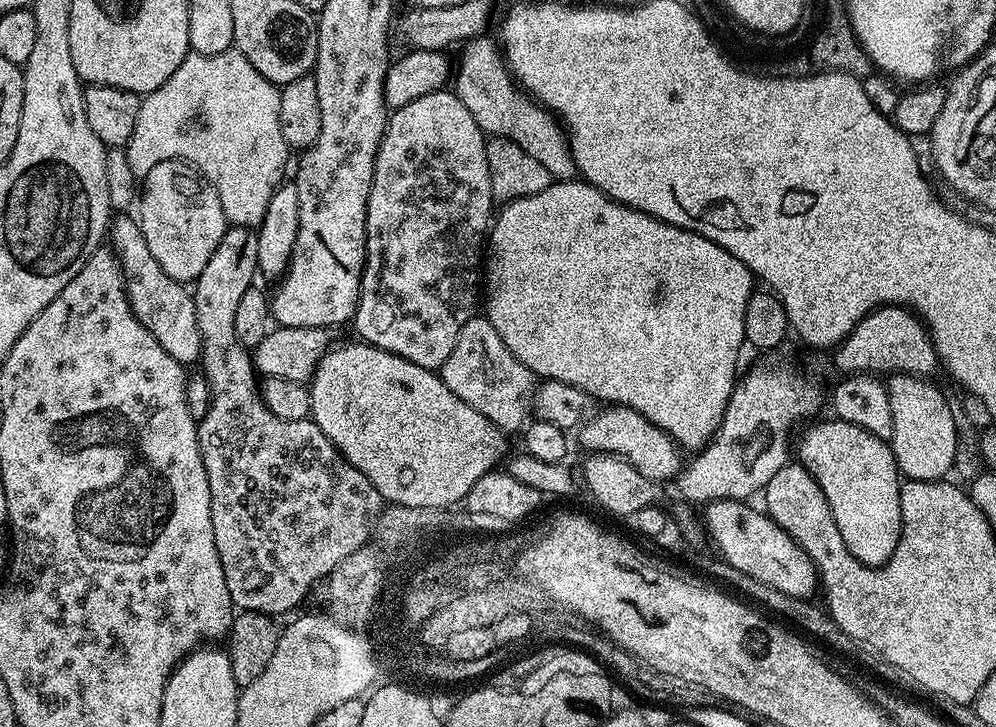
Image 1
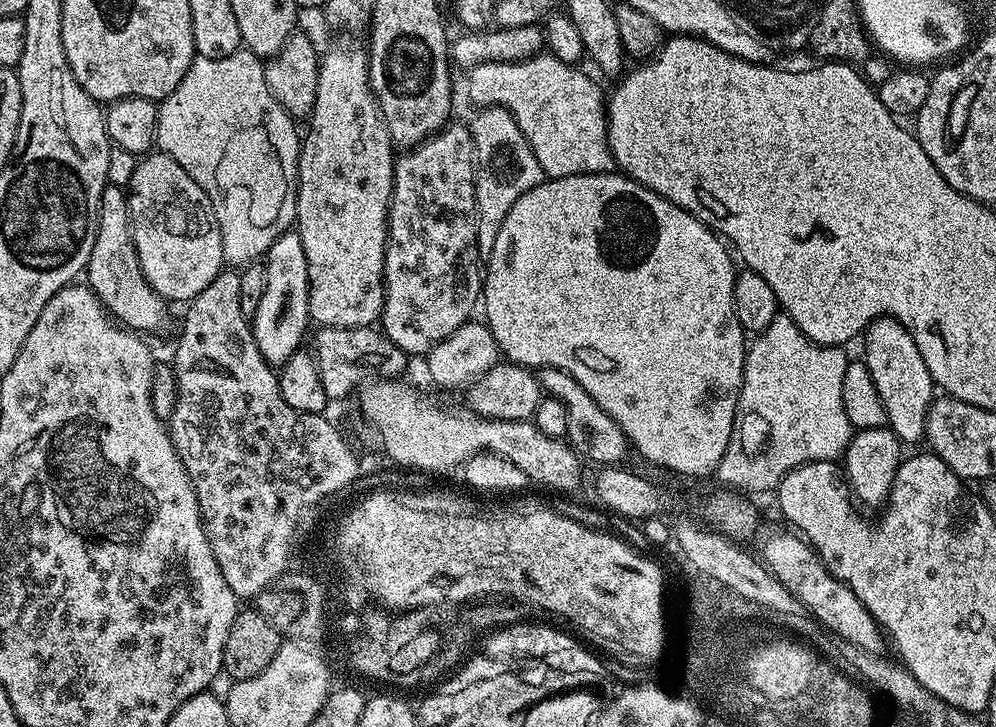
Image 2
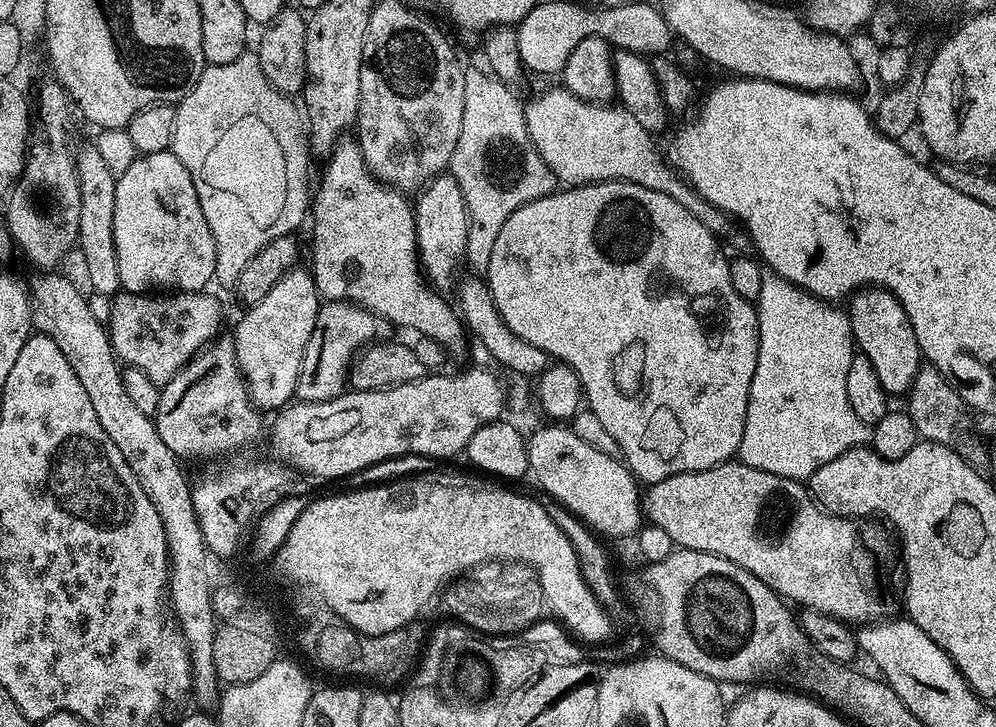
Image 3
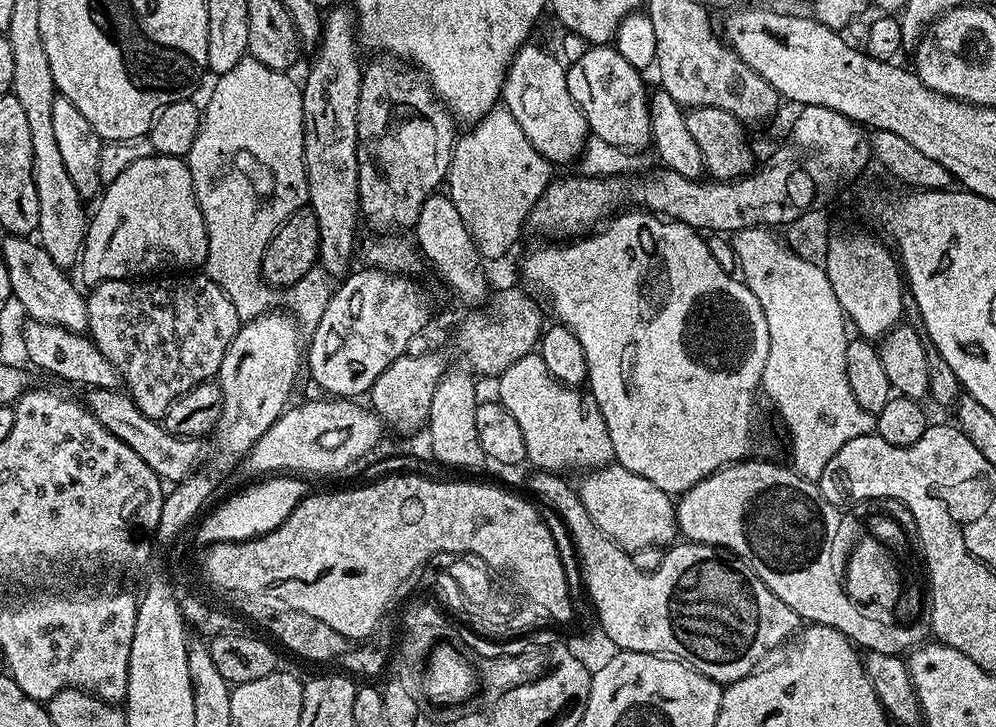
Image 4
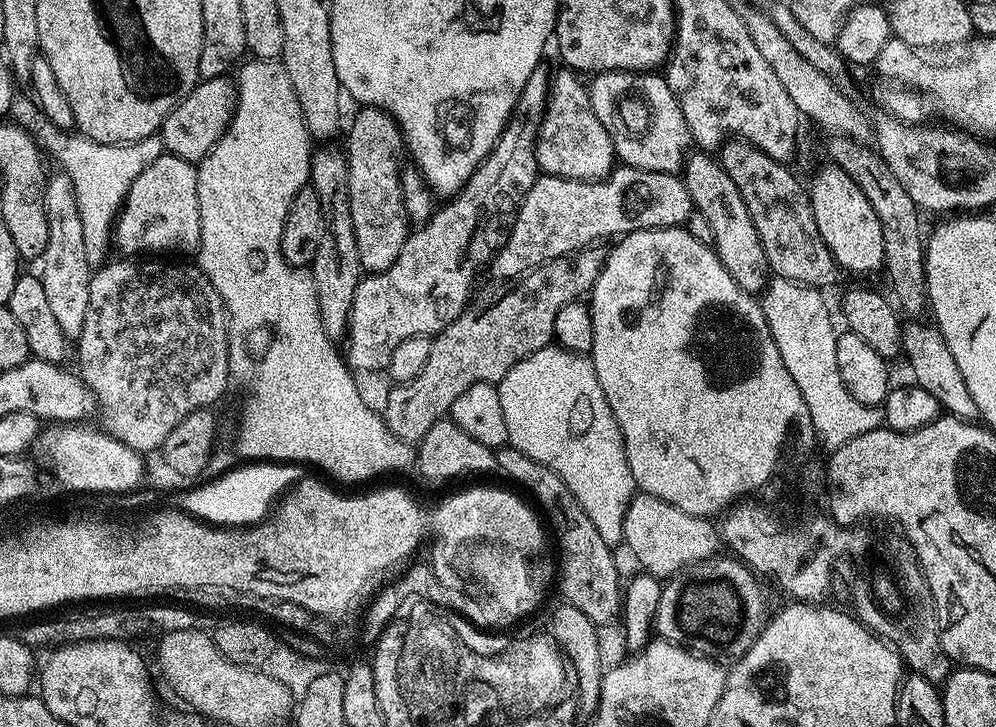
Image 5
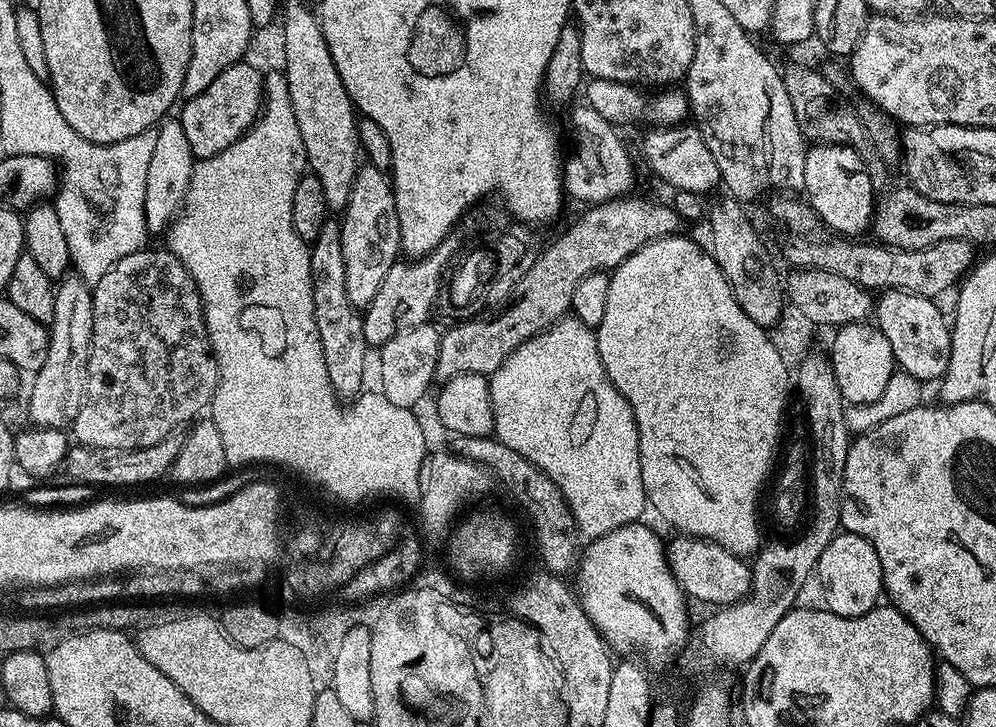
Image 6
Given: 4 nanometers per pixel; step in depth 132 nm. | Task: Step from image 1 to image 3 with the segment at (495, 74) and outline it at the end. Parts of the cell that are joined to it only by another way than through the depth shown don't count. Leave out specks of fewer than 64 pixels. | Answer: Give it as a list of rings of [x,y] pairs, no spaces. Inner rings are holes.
[[[557,86],[557,88],[546,89],[541,96],[534,97],[530,102],[528,100],[527,103],[524,104],[524,112],[526,126],[528,127],[529,136],[532,139],[533,146],[537,148],[537,152],[541,155],[543,162],[545,162],[546,166],[553,171],[553,174],[556,175],[556,179],[561,185],[575,186],[577,184],[597,184],[603,180],[625,180],[626,182],[634,182],[638,186],[646,186],[646,190],[658,190],[662,194],[666,194],[670,198],[674,198],[674,202],[678,202],[682,206],[686,206],[686,210],[690,210],[690,214],[694,214],[694,218],[698,218],[698,222],[702,222],[702,226],[706,226],[709,230],[711,230],[713,236],[717,238],[724,238],[724,235],[727,234],[728,223],[730,223],[728,213],[719,212],[719,210],[710,202],[703,200],[703,198],[701,198],[700,195],[692,189],[692,185],[678,175],[676,169],[668,163],[667,159],[665,159],[661,153],[659,156],[659,154],[652,149],[652,140],[654,140],[653,133],[646,131],[646,129],[634,119],[634,114],[630,114],[627,110],[625,110],[625,108],[621,108],[612,102],[583,100],[582,98],[578,98],[578,94],[574,94],[569,88]]]

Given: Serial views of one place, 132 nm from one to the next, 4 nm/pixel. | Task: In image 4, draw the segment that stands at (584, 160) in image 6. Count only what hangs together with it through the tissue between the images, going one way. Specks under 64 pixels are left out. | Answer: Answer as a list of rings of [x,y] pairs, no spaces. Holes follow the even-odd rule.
[[[535,42],[523,44],[508,68],[502,93],[503,107],[517,120],[534,150],[553,166],[579,161],[590,139],[582,110],[570,98],[568,69],[565,61],[543,52]]]

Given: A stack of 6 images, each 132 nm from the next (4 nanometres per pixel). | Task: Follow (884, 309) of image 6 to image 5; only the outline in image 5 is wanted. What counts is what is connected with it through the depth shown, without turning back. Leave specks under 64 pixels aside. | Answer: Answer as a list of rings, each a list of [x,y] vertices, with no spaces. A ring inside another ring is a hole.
[[[908,322],[903,325],[903,355],[908,355],[908,364],[912,367],[915,387],[927,390],[938,398],[941,409],[947,415],[956,416],[959,420],[975,421],[980,416],[978,406],[974,402],[974,394],[970,394],[970,386],[966,386],[966,378],[962,378],[962,370],[958,370],[958,362],[954,362],[954,354],[946,346],[944,336],[935,326],[923,328],[920,322]]]

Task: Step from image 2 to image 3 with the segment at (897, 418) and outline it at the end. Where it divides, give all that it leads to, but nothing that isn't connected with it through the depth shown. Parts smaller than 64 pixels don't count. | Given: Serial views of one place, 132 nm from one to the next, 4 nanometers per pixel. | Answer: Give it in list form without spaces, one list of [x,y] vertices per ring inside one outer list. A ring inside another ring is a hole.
[[[865,286],[847,301],[846,311],[859,355],[870,358],[870,366],[874,366],[878,382],[882,382],[889,397],[903,397],[922,367],[918,338],[914,338],[914,326],[910,326],[906,310],[887,288]]]

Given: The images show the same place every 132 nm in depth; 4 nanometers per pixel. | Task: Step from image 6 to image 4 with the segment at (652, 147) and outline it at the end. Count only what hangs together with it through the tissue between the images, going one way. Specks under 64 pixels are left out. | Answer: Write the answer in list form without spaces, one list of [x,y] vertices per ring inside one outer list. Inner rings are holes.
[[[597,44],[583,50],[573,64],[567,65],[568,89],[586,118],[589,133],[595,139],[610,142],[610,146],[640,154],[652,142],[650,88],[644,85],[642,72],[626,62],[614,46]]]

